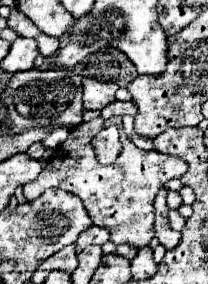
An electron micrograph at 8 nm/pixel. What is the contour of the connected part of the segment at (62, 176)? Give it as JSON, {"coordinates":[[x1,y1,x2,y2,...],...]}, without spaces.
{"coordinates":[[114,116,108,120,100,118,100,130,116,124,120,128,122,138,122,152,112,166,96,166,94,148,90,144,90,134,98,132,98,126,88,126,88,122,70,128,68,138,64,144,56,148,54,158,46,164,46,168,38,174,38,178,24,186,24,198,34,200,48,188,62,188,76,194,82,202,86,212,90,214,96,226,110,230,110,238,114,244,128,244,134,248,146,246,154,238,154,198,164,182,172,178,182,178,188,170,186,162,176,156,166,156,160,152,144,152,132,144,122,132,122,118]]}

